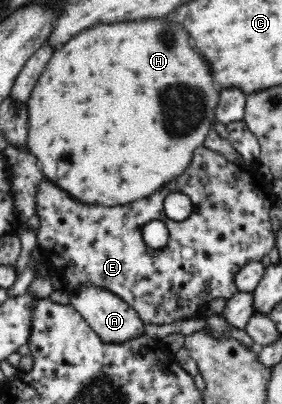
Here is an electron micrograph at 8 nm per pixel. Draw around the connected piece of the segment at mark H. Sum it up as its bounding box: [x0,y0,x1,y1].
[26,20,220,207]

